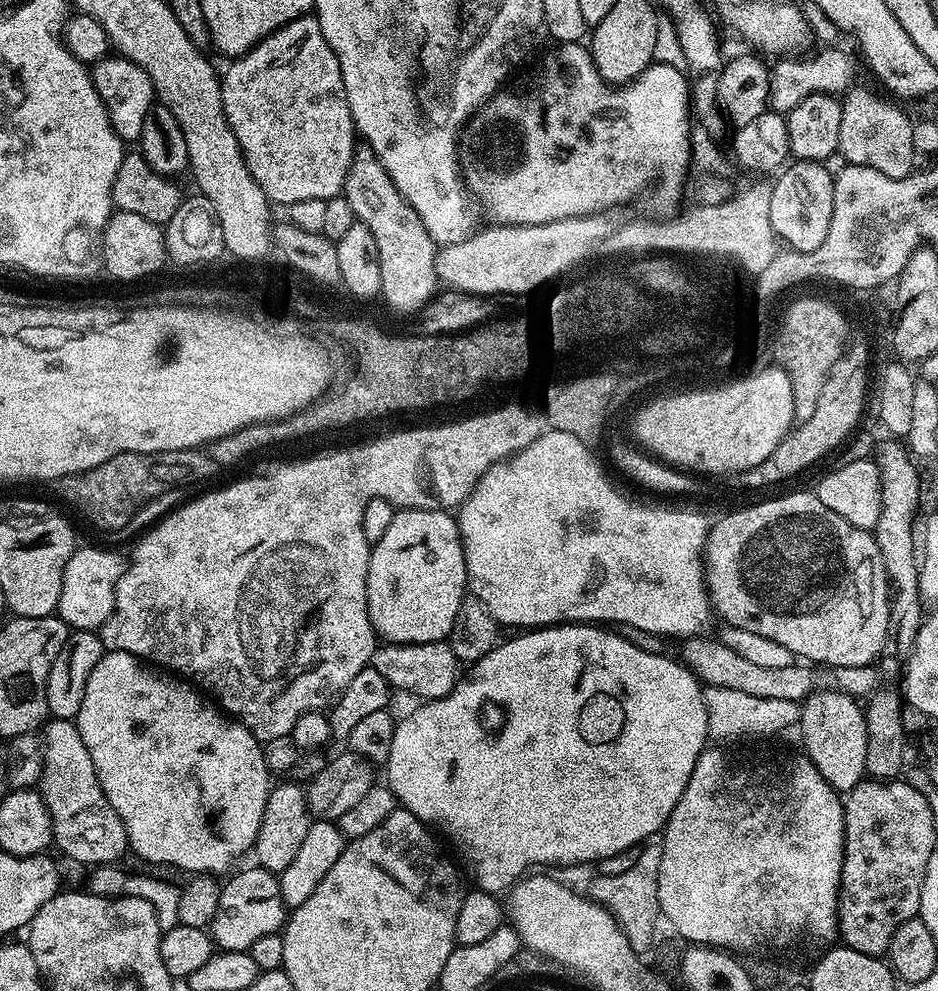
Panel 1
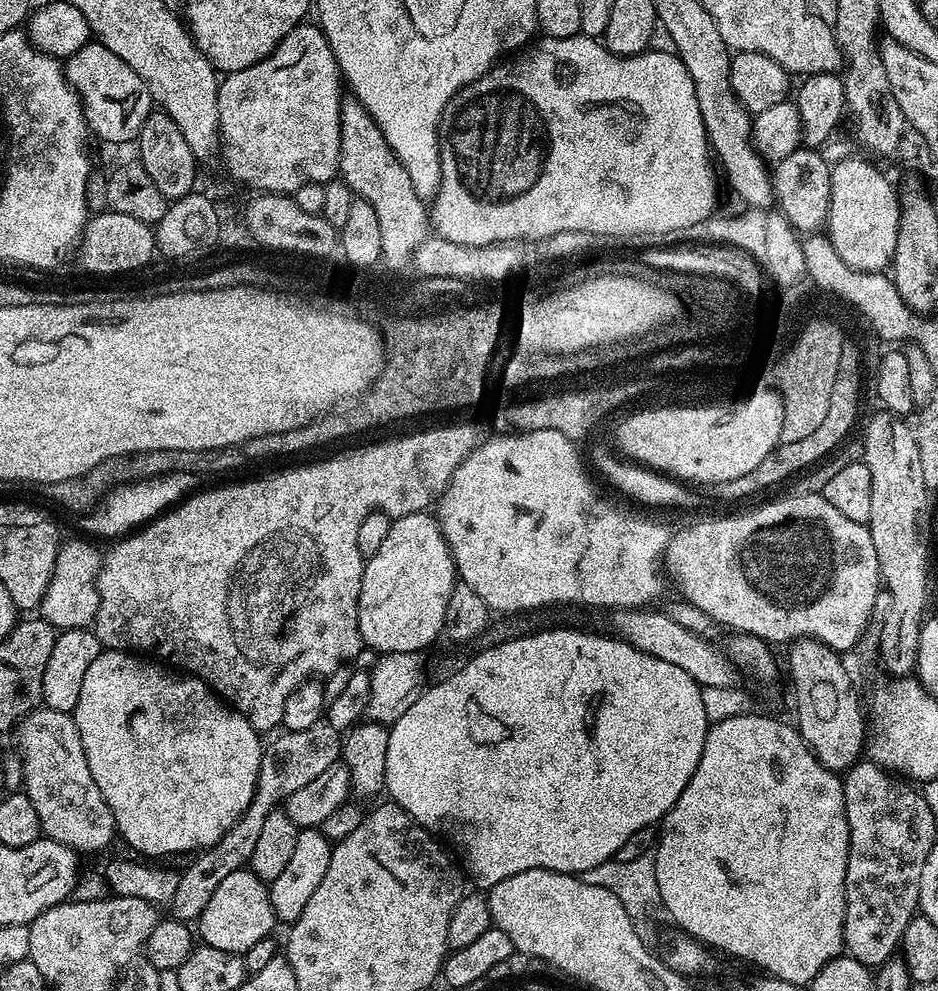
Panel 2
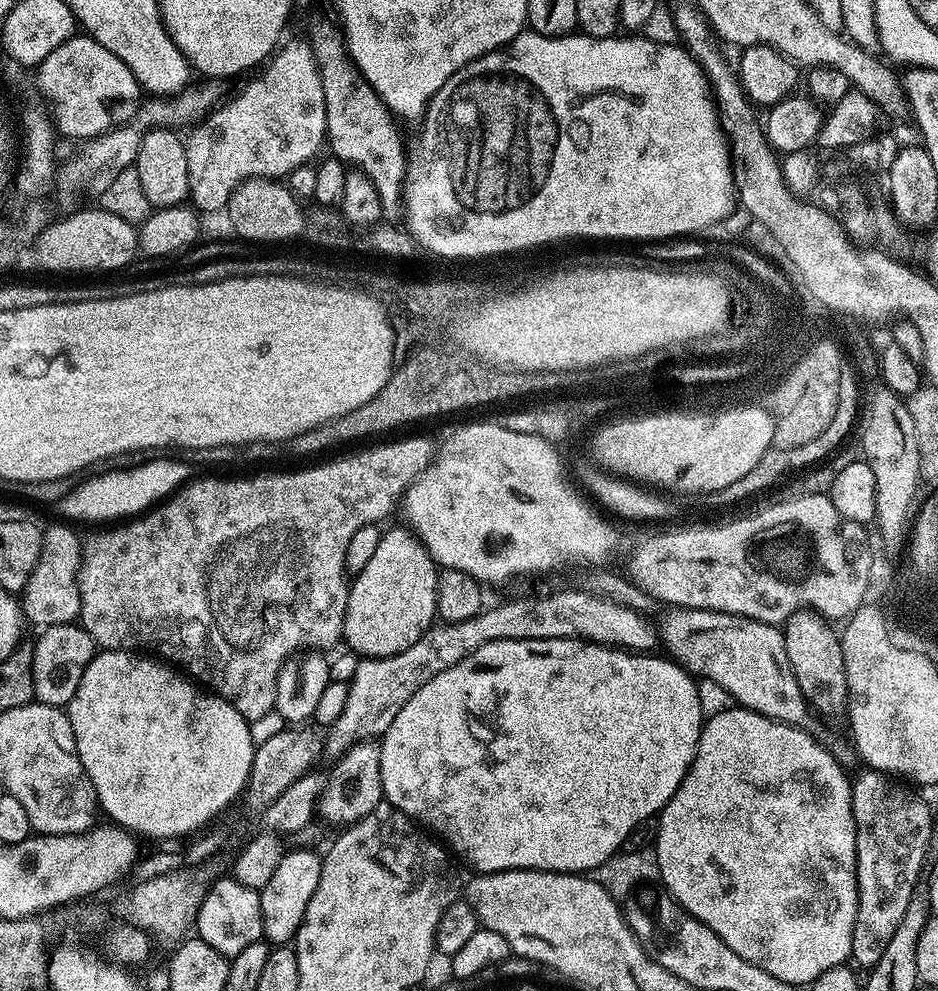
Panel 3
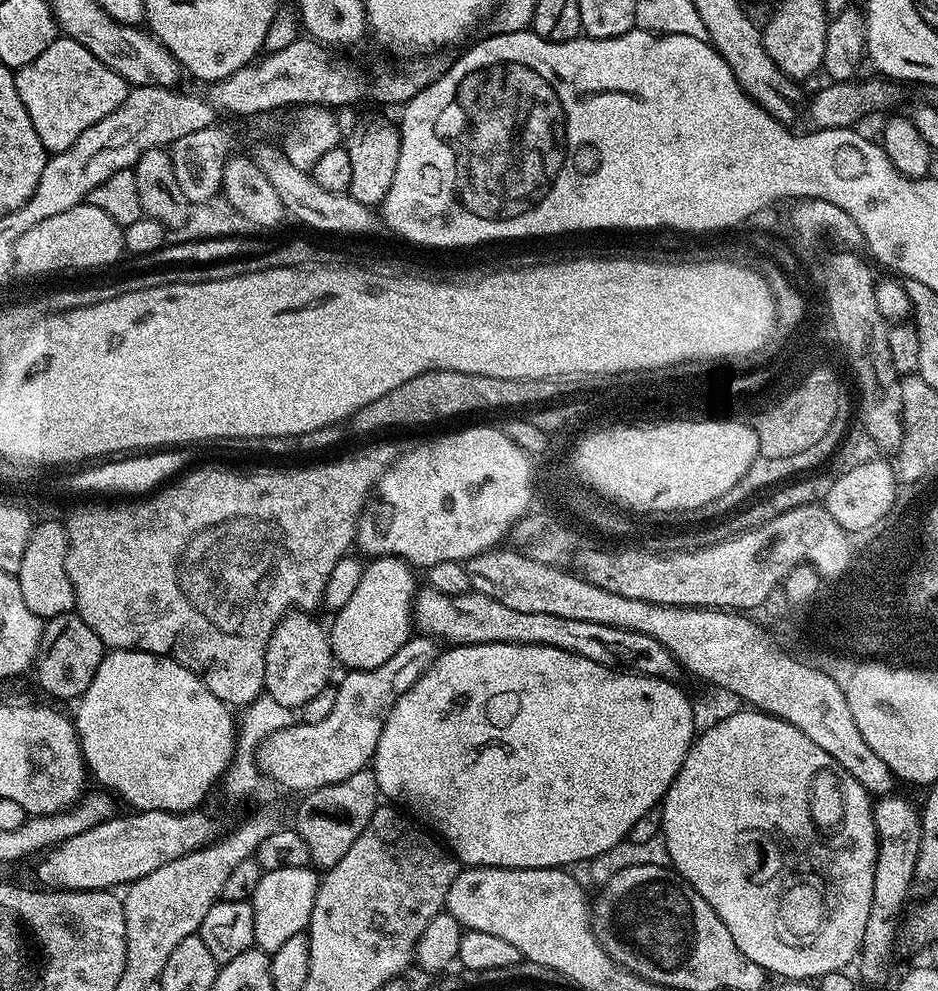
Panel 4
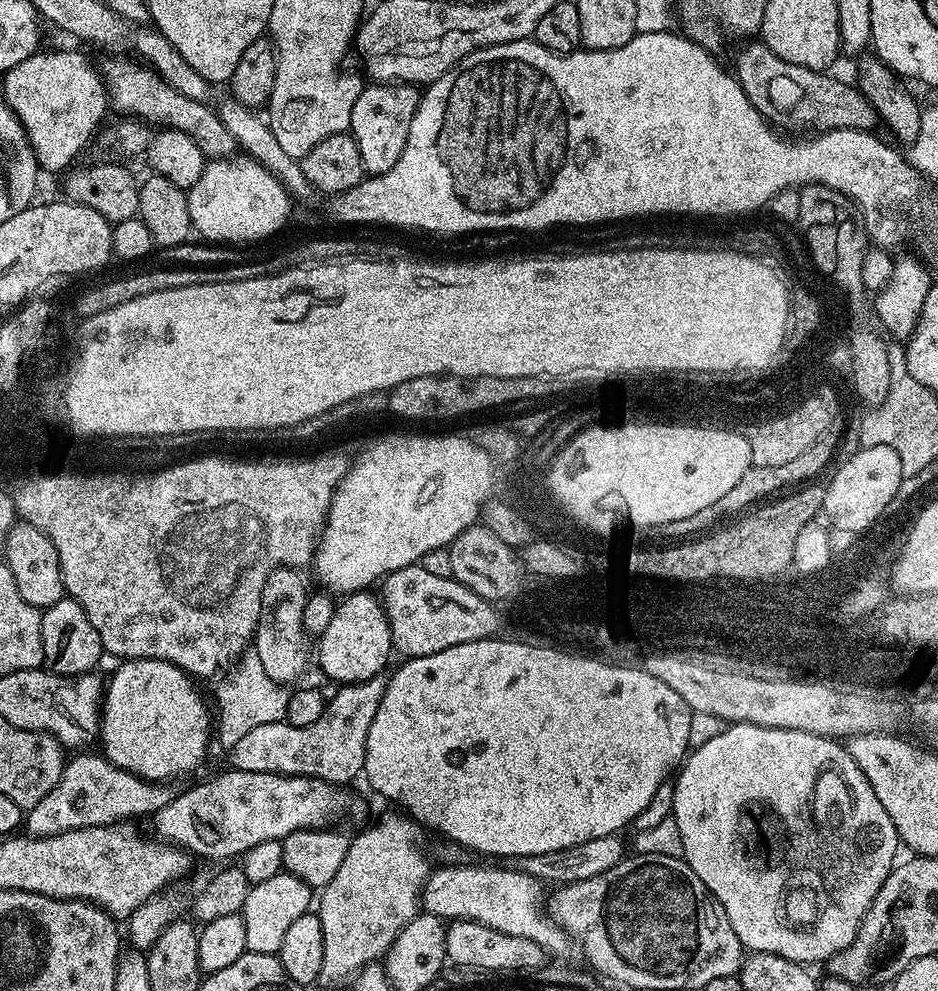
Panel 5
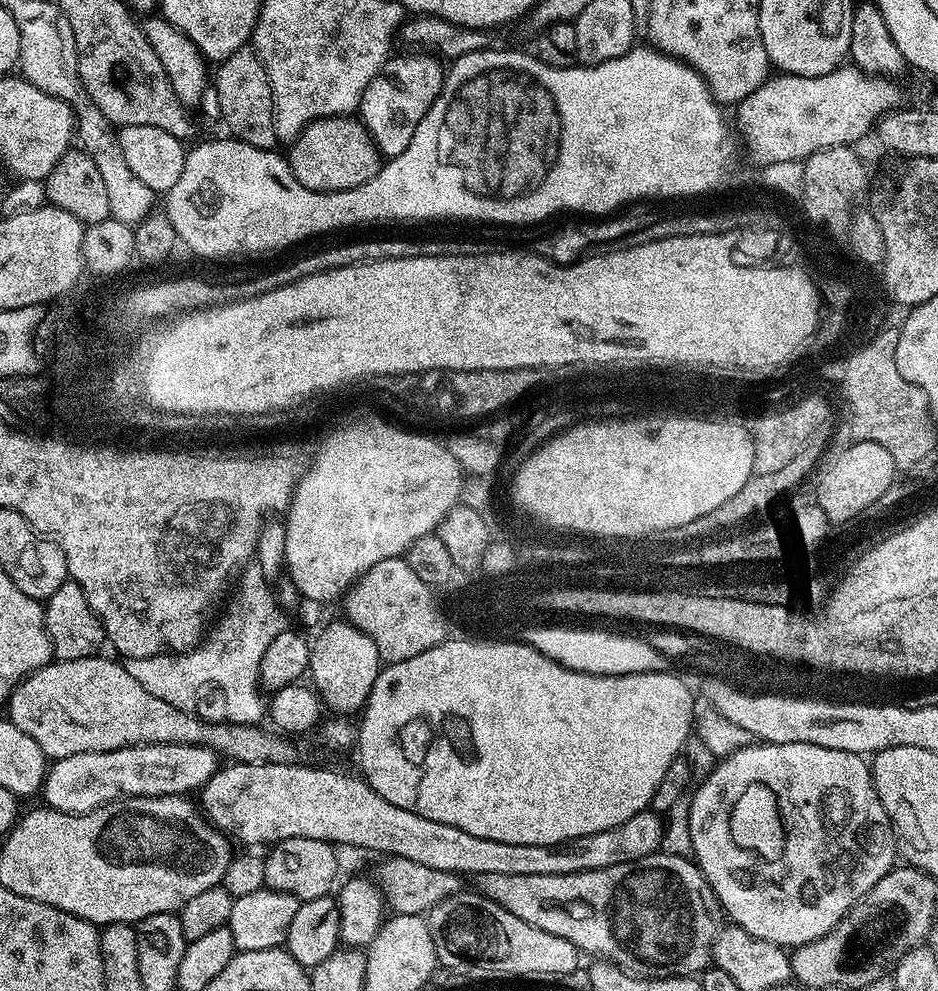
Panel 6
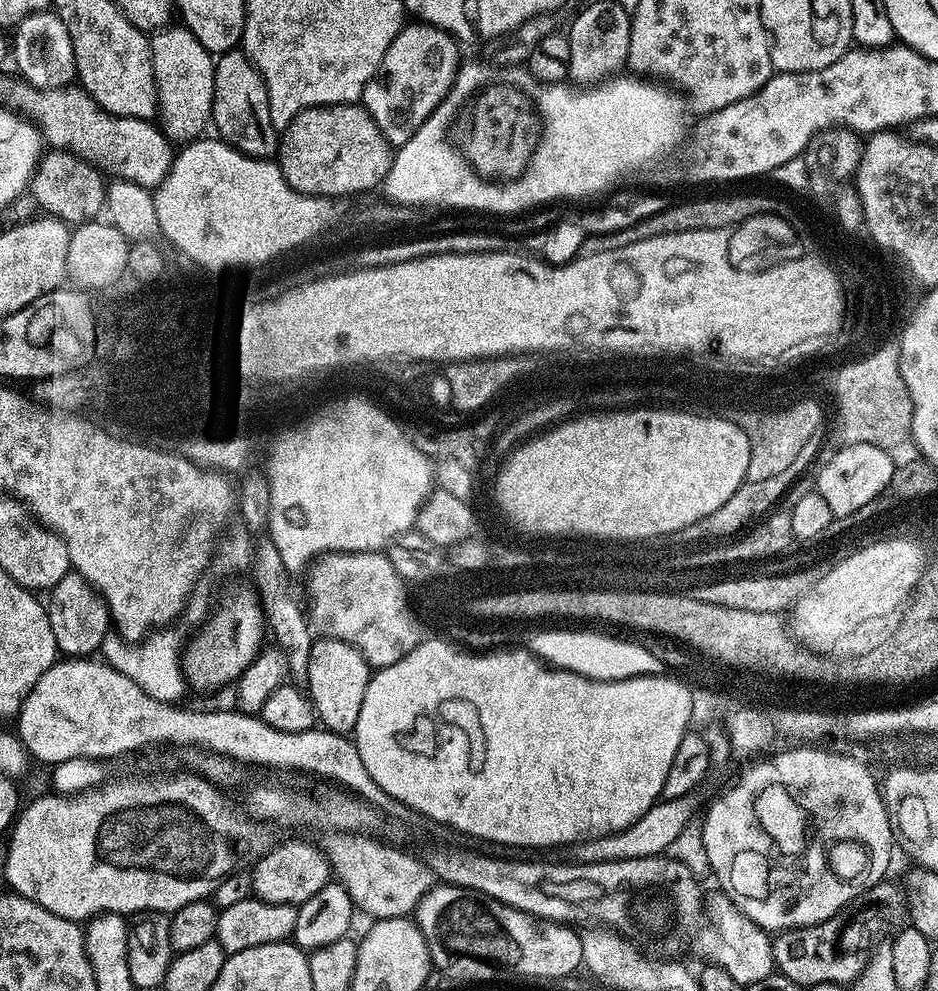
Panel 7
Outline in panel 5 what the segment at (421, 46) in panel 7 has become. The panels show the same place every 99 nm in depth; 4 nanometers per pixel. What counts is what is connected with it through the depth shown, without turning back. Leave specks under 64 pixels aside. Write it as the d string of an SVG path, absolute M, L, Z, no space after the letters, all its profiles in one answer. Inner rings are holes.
M372 82L365 86L362 94L358 94L358 102L354 102L354 114L350 114L350 134L358 142L362 166L368 176L386 174L386 170L390 170L394 162L402 158L406 138L410 138L410 122L414 122L421 95L417 85L399 82L389 85Z

